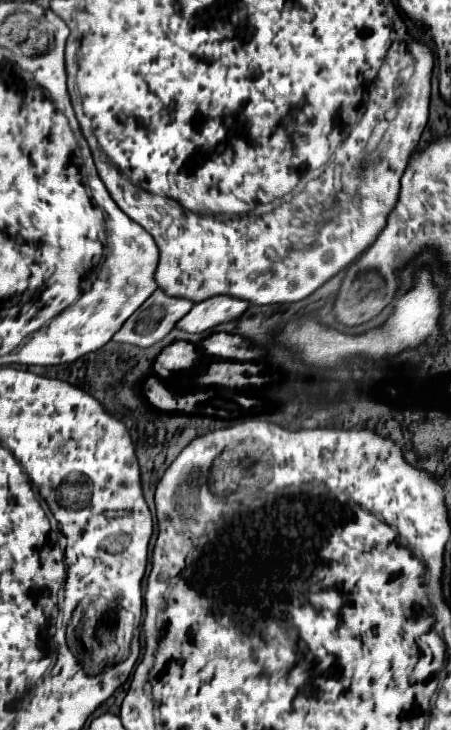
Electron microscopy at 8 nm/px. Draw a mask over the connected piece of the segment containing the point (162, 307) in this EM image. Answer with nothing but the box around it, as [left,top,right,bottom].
[114,289,194,347]

